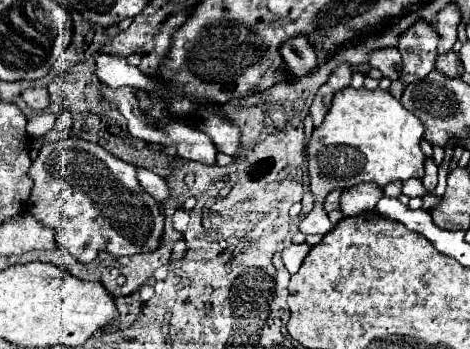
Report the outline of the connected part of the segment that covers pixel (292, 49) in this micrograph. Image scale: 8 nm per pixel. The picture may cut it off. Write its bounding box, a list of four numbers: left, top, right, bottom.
[280,34,318,76]

